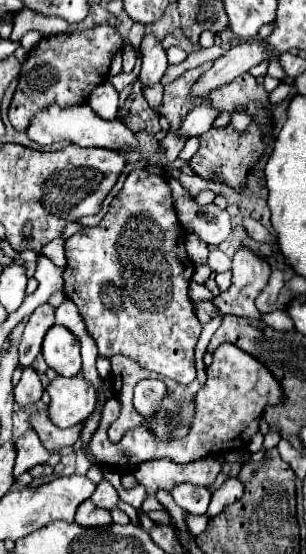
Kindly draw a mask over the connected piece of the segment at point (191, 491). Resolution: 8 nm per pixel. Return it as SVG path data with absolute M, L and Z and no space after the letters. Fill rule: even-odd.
M191 483L175 485L175 489L171 489L171 495L183 511L193 513L193 515L205 515L209 501L211 501L209 489L197 487L197 485L191 485Z

